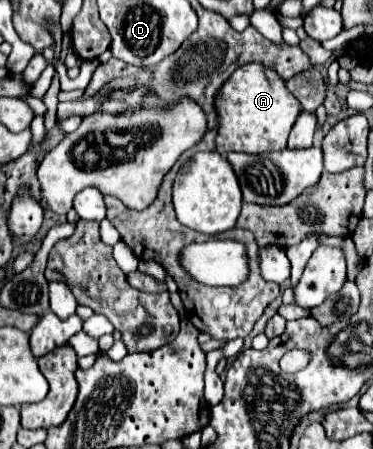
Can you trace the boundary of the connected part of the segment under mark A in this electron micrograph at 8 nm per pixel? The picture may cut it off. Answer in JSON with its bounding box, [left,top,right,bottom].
[217,63,301,155]

